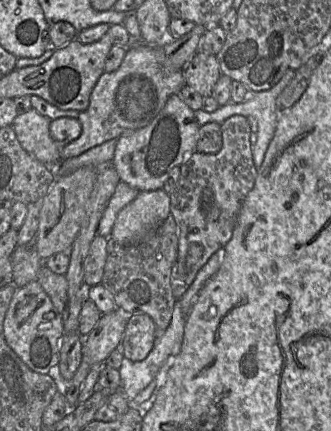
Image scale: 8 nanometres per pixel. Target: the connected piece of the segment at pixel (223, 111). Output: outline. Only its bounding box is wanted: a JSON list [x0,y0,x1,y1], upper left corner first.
[194,69,296,169]

